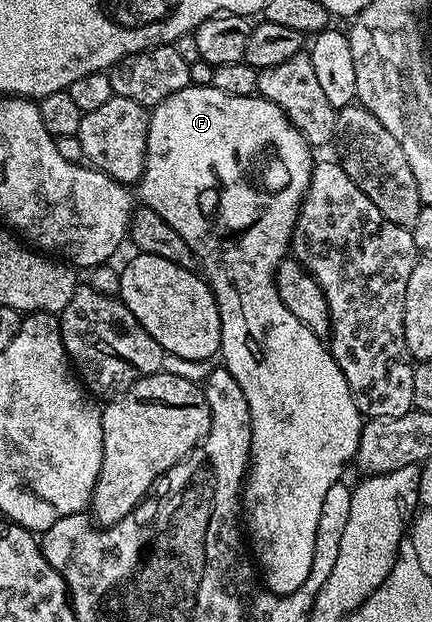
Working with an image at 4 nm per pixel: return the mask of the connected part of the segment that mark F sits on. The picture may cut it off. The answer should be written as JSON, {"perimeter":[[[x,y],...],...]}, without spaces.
{"perimeter":[[[189,86],[165,97],[165,101],[150,108],[150,113],[147,160],[143,177],[137,184],[140,199],[138,202],[156,211],[165,221],[169,221],[169,225],[173,225],[173,229],[177,229],[177,233],[181,233],[181,241],[185,241],[185,245],[193,249],[201,271],[203,267],[202,274],[206,278],[207,286],[215,295],[221,317],[221,363],[229,373],[233,373],[237,385],[241,385],[241,393],[245,393],[245,401],[249,401],[251,414],[251,457],[241,492],[241,515],[245,520],[246,534],[253,544],[253,559],[257,564],[262,586],[274,595],[288,595],[301,589],[301,585],[305,585],[305,581],[311,578],[313,549],[317,545],[317,521],[321,521],[321,505],[325,505],[325,493],[329,493],[329,485],[344,478],[343,470],[346,469],[347,462],[350,464],[355,458],[365,422],[364,416],[360,415],[353,401],[353,393],[349,393],[349,381],[345,381],[345,373],[341,373],[337,361],[331,356],[330,346],[301,321],[297,321],[293,313],[289,313],[275,288],[275,271],[279,268],[279,262],[288,258],[291,234],[299,216],[299,207],[303,204],[303,198],[309,189],[313,148],[305,141],[302,133],[291,124],[285,112],[273,101],[264,99],[258,93],[233,97],[229,93],[221,93],[221,89],[212,86]]]}

